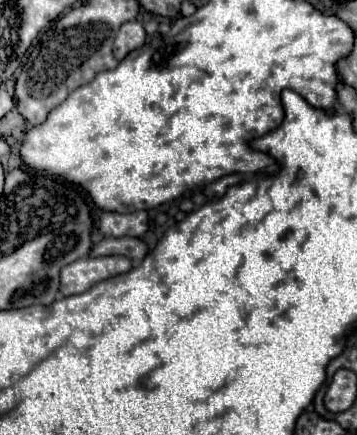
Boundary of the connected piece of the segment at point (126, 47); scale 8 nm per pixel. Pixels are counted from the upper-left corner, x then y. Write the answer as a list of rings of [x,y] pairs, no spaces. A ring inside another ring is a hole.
[[[134,20],[134,22],[122,24],[122,28],[118,30],[118,36],[116,36],[116,42],[114,42],[116,60],[122,60],[122,58],[126,58],[126,54],[130,54],[130,50],[144,46],[144,40],[146,40],[146,32],[140,22]]]

